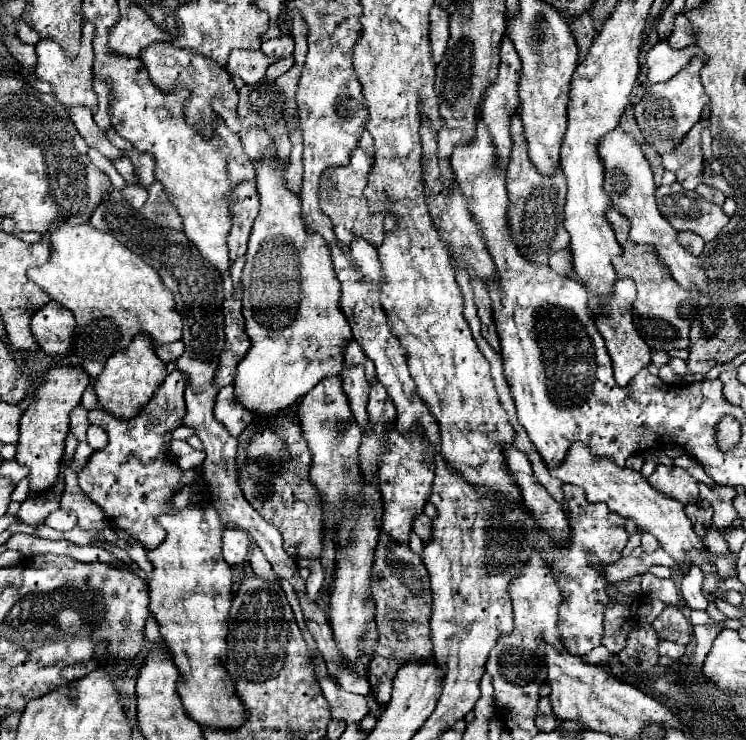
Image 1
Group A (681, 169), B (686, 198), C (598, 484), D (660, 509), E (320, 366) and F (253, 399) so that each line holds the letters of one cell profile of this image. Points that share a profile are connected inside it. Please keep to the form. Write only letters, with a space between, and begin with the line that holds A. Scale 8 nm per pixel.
A
B
C D
E F

